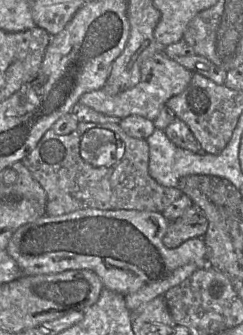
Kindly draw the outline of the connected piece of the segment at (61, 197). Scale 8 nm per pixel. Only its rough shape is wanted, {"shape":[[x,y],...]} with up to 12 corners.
{"shape":[[119,124],[51,128],[21,161],[46,214],[163,212],[183,194],[150,176]]}

